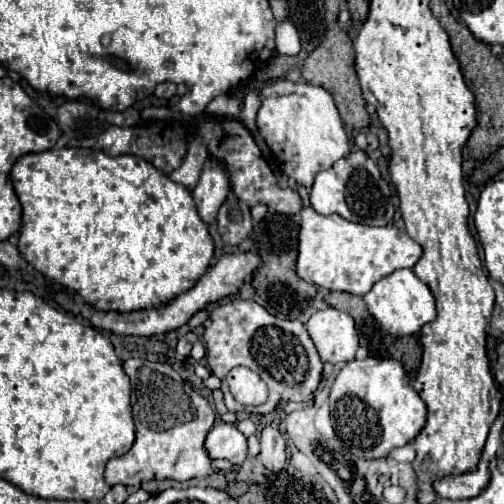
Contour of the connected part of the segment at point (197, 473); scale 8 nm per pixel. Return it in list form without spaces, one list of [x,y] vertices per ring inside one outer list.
[[[129,358],[123,362],[123,368],[131,378],[131,406],[137,438],[127,454],[107,462],[105,482],[109,486],[123,484],[139,488],[149,480],[171,478],[185,482],[213,474],[211,458],[205,450],[205,438],[215,422],[215,410],[211,404],[193,388],[189,388],[181,374],[167,362]]]

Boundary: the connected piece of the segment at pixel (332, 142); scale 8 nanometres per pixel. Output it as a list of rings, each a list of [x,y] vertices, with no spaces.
[[[285,78],[271,82],[259,90],[263,106],[257,112],[257,128],[271,152],[277,156],[283,174],[311,190],[317,172],[327,170],[337,160],[351,154],[351,142],[339,118],[333,96],[313,84],[289,82]]]

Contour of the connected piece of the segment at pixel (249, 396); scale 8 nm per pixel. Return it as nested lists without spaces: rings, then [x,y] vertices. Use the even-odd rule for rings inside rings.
[[[237,366],[227,374],[227,384],[237,402],[243,406],[257,406],[267,400],[267,386],[257,372]]]

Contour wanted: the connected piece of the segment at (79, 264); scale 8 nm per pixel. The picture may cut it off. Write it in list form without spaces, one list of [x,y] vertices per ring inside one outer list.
[[[53,148],[53,150],[21,156],[11,170],[11,182],[17,192],[19,202],[23,206],[23,224],[21,224],[21,232],[19,232],[21,256],[29,264],[33,264],[35,270],[39,270],[47,278],[55,280],[57,284],[77,292],[87,304],[91,304],[97,310],[131,312],[131,310],[143,310],[143,308],[165,304],[165,302],[177,298],[177,294],[183,294],[185,290],[189,290],[189,286],[193,286],[193,282],[197,282],[197,278],[201,278],[201,274],[205,274],[205,270],[209,270],[215,246],[213,246],[213,238],[207,230],[207,224],[197,214],[197,206],[193,202],[191,190],[173,182],[169,176],[159,172],[151,162],[147,162],[143,158],[137,158],[137,156],[111,158],[103,152],[89,150],[89,148],[61,148],[61,150]]]

